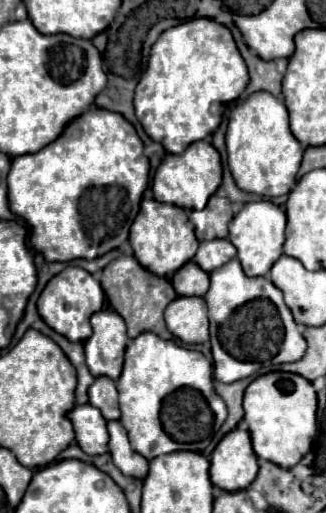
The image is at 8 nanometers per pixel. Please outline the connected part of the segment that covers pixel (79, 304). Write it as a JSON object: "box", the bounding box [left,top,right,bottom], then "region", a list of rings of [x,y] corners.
{"box":[37,267,105,343],"region":[[[67,267],[45,285],[45,289],[39,295],[37,309],[39,309],[41,319],[49,327],[53,327],[57,333],[65,335],[67,339],[73,339],[73,343],[75,343],[75,341],[89,339],[89,335],[93,333],[89,319],[93,313],[101,311],[103,301],[105,301],[103,289],[91,273],[87,273],[81,267]]]}

